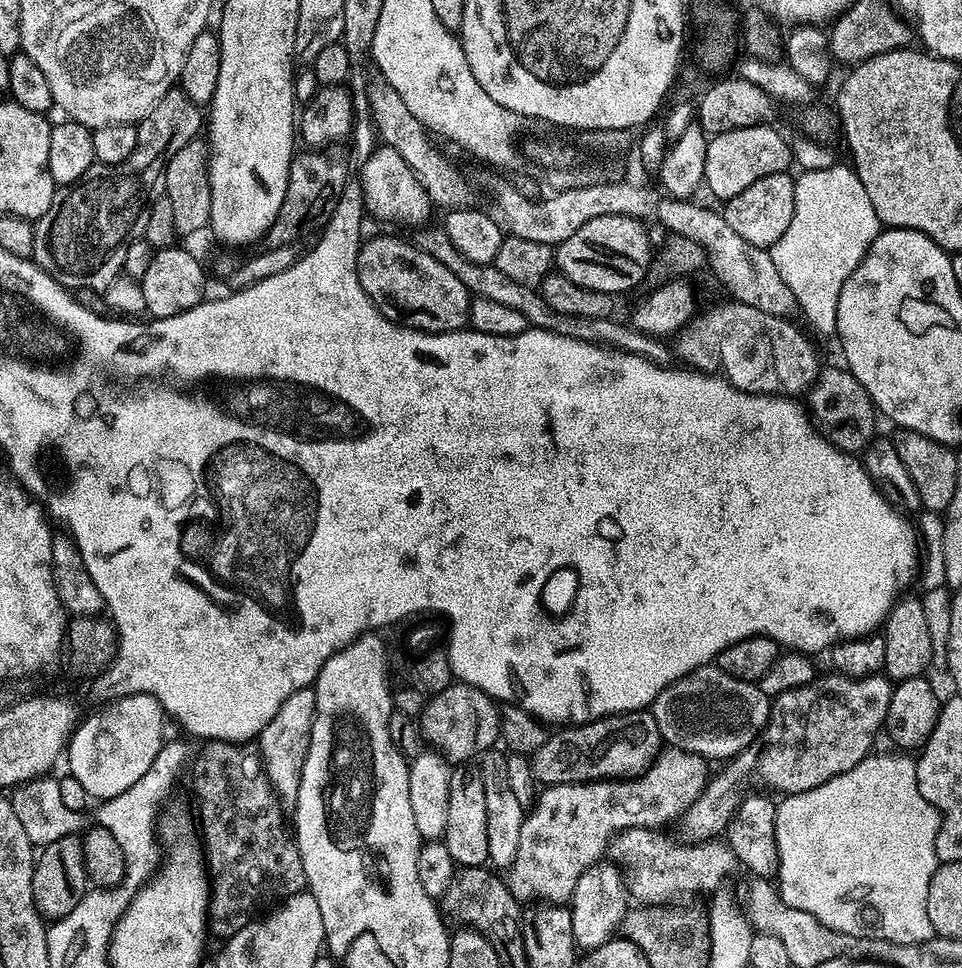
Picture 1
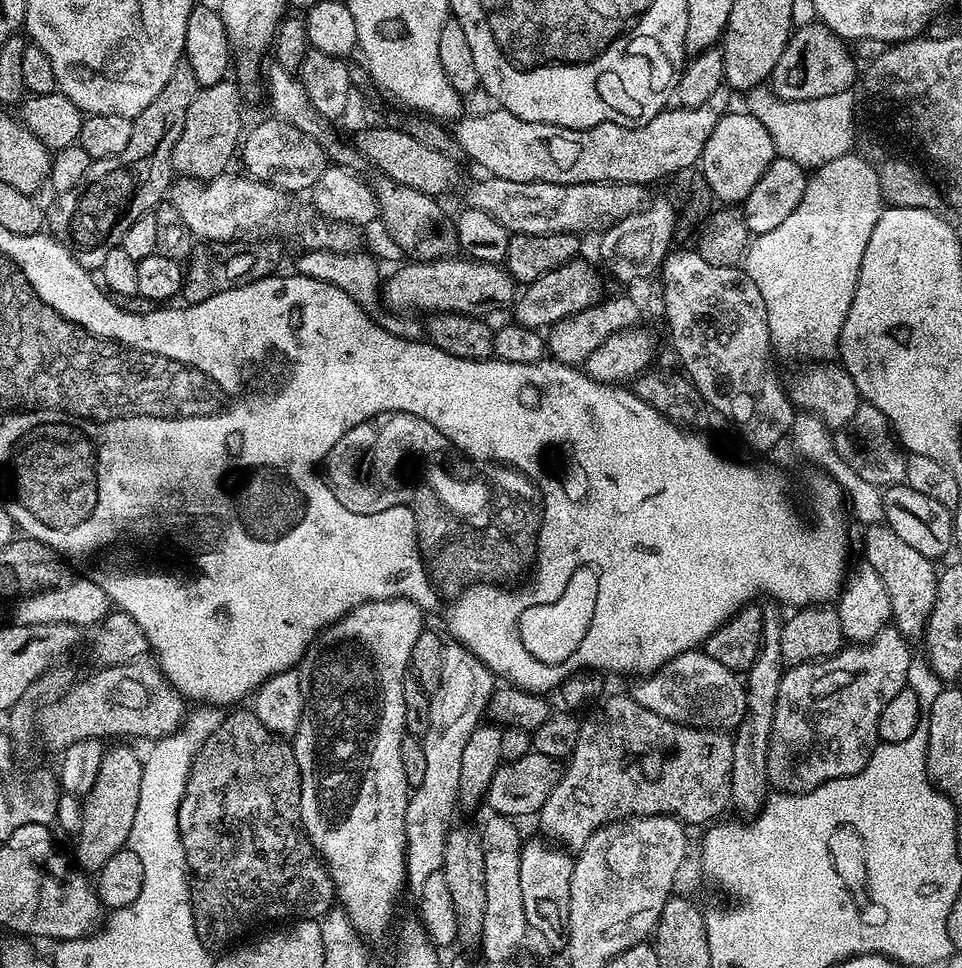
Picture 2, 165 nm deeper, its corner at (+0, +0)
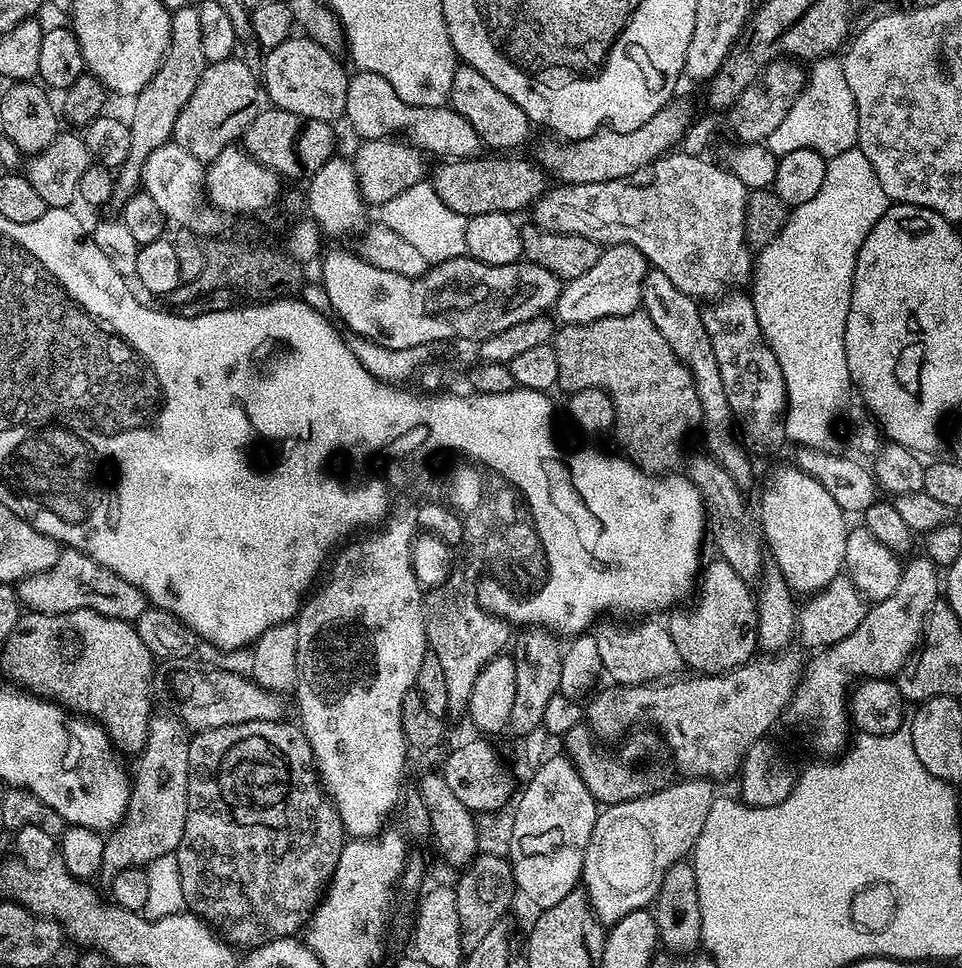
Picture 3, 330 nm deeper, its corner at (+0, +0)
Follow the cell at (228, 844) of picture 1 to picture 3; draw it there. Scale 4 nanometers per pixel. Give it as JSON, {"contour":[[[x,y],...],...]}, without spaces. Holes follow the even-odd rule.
{"contour":[[[251,720],[241,724],[227,724],[221,728],[211,728],[205,732],[197,732],[189,739],[190,766],[188,767],[188,809],[186,810],[186,830],[174,855],[177,858],[178,870],[181,871],[182,895],[185,898],[184,907],[202,920],[207,920],[213,926],[228,928],[227,935],[237,945],[242,944],[246,950],[259,948],[270,940],[292,938],[296,932],[305,927],[312,919],[312,909],[320,903],[334,870],[340,861],[340,855],[346,843],[344,823],[328,798],[320,774],[316,770],[316,760],[310,750],[310,742],[306,742],[306,734],[299,723],[284,724],[278,720]]]}

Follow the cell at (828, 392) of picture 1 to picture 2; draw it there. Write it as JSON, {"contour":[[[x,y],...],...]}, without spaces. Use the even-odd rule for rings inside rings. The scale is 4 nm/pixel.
{"contour":[[[861,403],[858,410],[854,410],[854,418],[846,422],[846,426],[835,429],[832,441],[846,466],[854,470],[859,478],[870,482],[881,490],[892,484],[902,484],[906,481],[906,466],[908,461],[902,451],[893,431],[888,427],[887,418],[874,405]]]}

